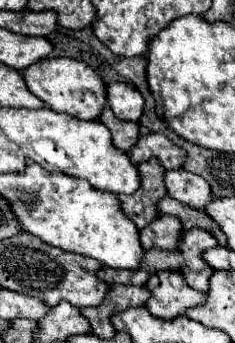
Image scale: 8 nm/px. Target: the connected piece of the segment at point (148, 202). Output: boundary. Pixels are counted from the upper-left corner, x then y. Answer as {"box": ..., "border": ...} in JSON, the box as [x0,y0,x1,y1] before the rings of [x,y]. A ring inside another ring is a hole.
{"box":[118,159,166,229],"border":[[[148,159],[148,163],[138,163],[136,167],[140,175],[140,189],[136,195],[118,195],[118,199],[124,215],[142,229],[158,215],[156,203],[166,197],[166,187],[164,167],[156,159]]]}

